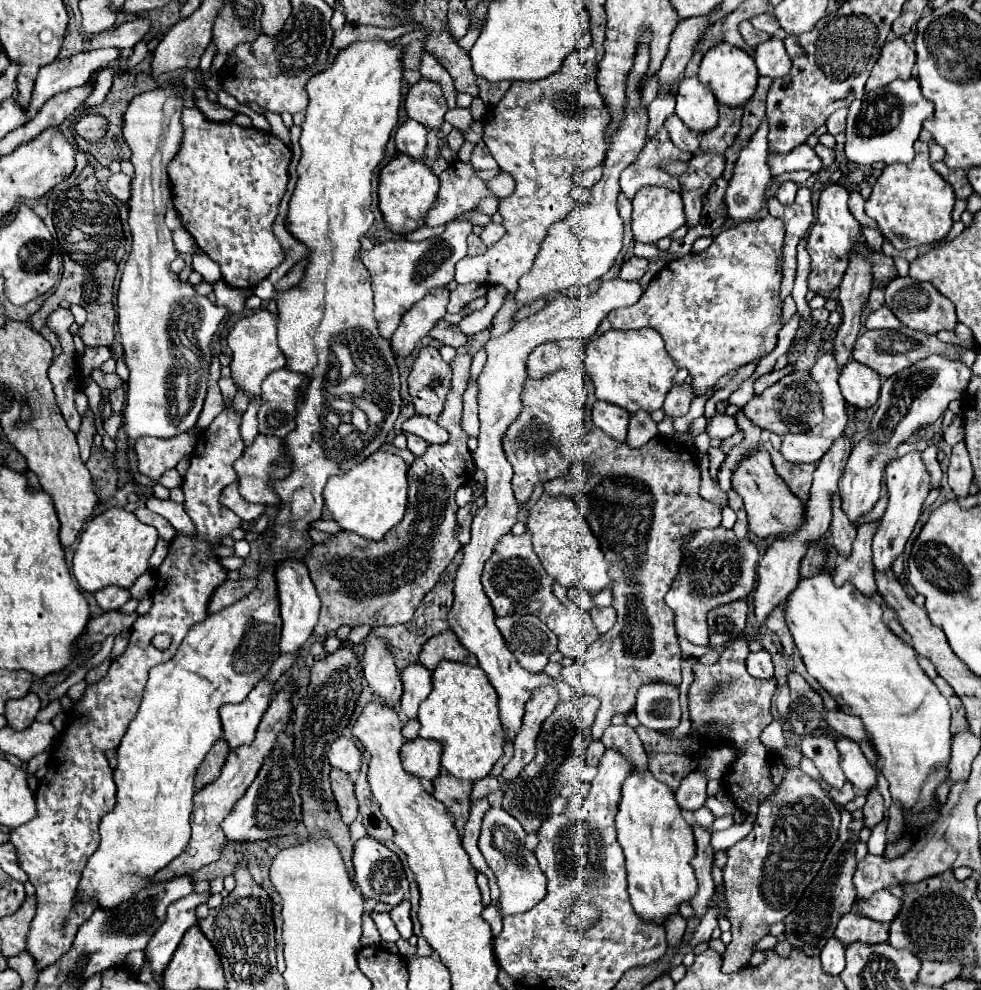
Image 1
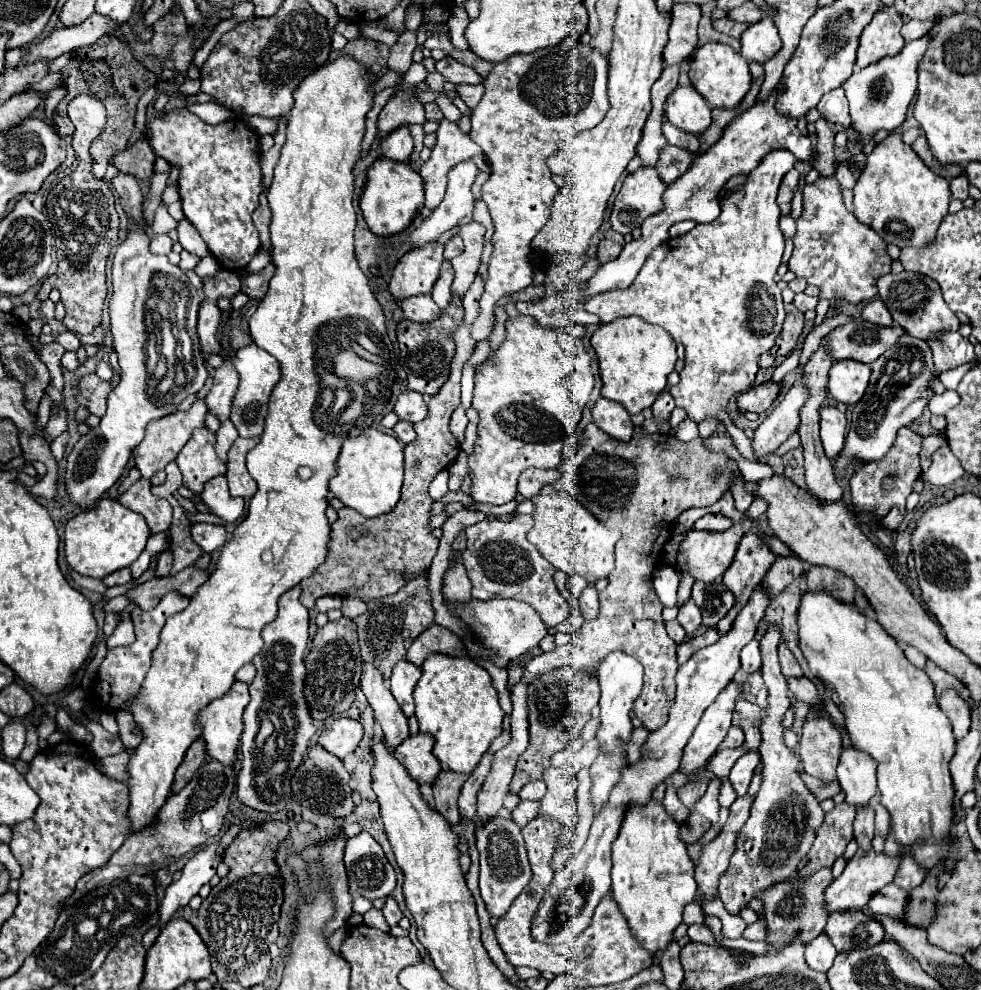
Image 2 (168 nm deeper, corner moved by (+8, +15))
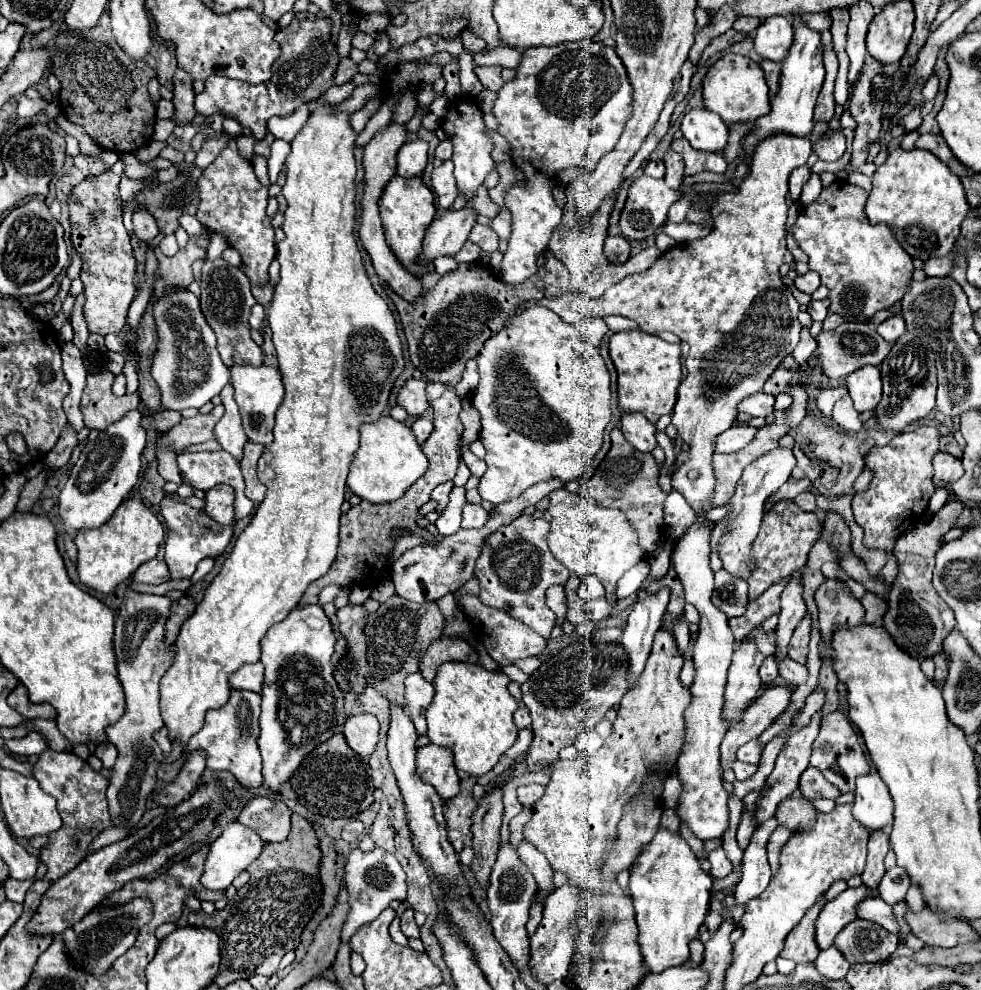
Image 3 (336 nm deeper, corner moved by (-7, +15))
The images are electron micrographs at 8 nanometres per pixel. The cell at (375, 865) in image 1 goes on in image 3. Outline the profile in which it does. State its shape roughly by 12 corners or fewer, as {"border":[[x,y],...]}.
{"border":[[383,848],[345,864],[349,916],[341,940],[405,900],[407,876]]}

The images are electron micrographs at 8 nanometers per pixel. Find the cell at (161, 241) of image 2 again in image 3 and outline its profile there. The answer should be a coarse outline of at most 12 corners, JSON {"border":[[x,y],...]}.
{"border":[[175,234],[163,236],[159,250],[165,256],[175,256],[179,246]]}

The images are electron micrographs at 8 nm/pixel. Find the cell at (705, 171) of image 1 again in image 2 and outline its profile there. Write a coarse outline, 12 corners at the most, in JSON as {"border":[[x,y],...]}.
{"border":[[668,146],[660,152],[656,172],[672,184],[688,170],[694,154]]}

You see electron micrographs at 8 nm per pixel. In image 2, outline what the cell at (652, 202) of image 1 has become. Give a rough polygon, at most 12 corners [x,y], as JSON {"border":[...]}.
{"border":[[654,168],[628,174],[614,200],[612,230],[630,234],[662,210],[666,184]]}

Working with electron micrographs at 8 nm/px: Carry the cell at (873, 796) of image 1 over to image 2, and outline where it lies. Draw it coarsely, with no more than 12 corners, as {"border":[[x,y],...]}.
{"border":[[858,808],[854,840],[870,850],[874,840],[874,810]]}

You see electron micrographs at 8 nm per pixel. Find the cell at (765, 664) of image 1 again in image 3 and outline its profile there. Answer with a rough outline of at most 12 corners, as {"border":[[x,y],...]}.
{"border":[[767,656],[759,668],[765,686],[779,678],[773,656]]}

